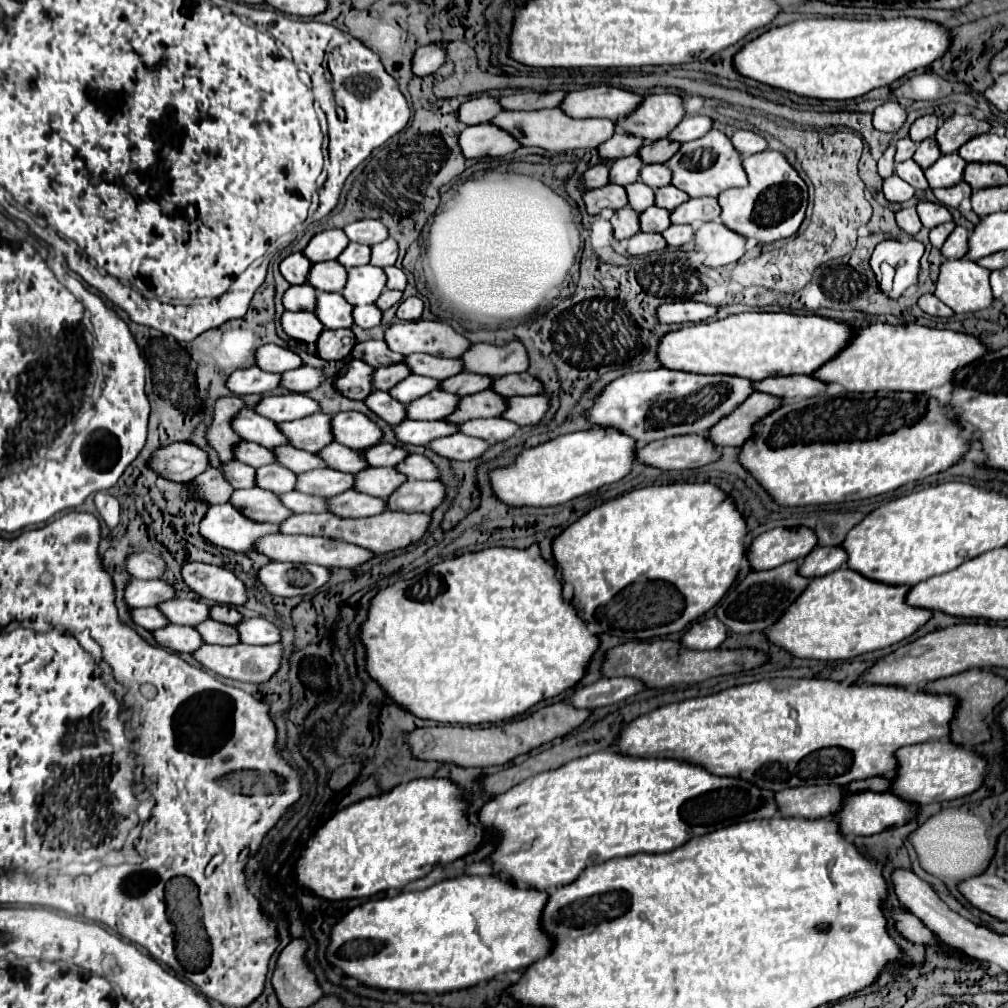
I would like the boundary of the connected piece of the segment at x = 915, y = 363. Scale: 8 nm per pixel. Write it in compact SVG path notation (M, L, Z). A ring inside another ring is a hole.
M871 324L857 330L857 336L851 340L851 344L841 350L829 364L823 364L815 376L823 382L837 382L845 386L849 392L877 392L877 390L905 390L905 392L927 392L933 388L939 388L943 384L953 382L955 370L963 368L963 364L969 364L969 360L979 360L987 352L987 346L971 334L955 332L955 330L937 330L927 328L919 324Z

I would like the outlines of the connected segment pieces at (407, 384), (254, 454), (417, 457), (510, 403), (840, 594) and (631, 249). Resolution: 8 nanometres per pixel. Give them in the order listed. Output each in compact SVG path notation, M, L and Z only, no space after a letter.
M413 374L403 382L399 382L395 388L391 388L391 396L409 404L411 400L417 400L419 396L425 396L427 392L433 392L433 390L441 390L441 380Z
M243 440L235 448L235 458L243 464L253 466L253 468L261 468L263 464L275 462L275 454L269 448L263 448L263 446L259 446L255 442L247 442L247 440Z
M411 454L397 466L397 470L403 472L409 480L439 480L441 476L439 466L423 454Z
M515 396L507 400L503 418L519 426L535 426L543 420L549 410L549 398L545 396Z
M843 566L823 578L813 578L799 600L787 608L779 624L767 630L767 638L799 658L817 660L847 660L893 646L933 618L933 612L927 608L907 606L909 590L911 586L905 584L891 586L873 582Z
M637 232L635 236L631 236L627 240L627 252L633 256L639 254L647 254L647 252L655 252L655 250L663 250L667 246L667 242L663 240L661 234L647 234L647 232Z

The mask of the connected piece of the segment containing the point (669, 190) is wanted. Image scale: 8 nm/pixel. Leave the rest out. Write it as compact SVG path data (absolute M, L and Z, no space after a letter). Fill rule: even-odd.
M663 186L663 188L655 190L655 206L675 210L685 200L689 200L689 196L683 190L675 188L675 186Z

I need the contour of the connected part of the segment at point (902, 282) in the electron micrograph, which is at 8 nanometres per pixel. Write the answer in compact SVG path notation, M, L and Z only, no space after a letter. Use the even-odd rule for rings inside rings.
M911 238L907 244L903 244L899 240L883 240L877 244L877 248L871 256L871 268L877 274L877 278L881 278L881 270L879 270L881 262L889 262L897 268L895 282L889 292L891 298L899 298L911 284L917 282L919 260L921 260L923 252L925 252L923 244L915 238Z

